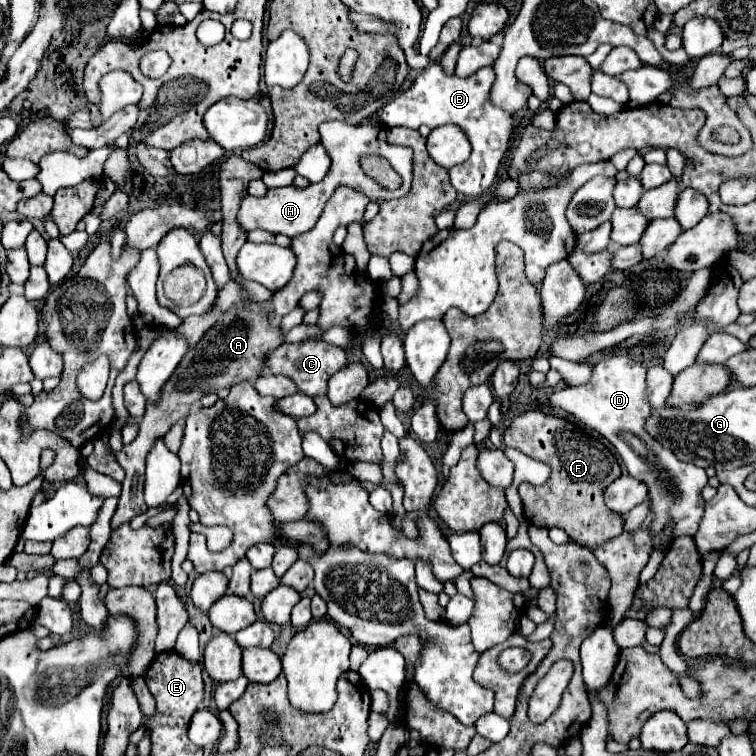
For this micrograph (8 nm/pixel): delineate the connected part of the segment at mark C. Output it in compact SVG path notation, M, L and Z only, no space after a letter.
M306 341L306 343L294 343L294 345L280 345L280 347L272 349L266 355L264 373L286 375L296 383L296 387L304 395L318 397L318 395L326 395L328 379L346 365L348 365L348 353L342 347L336 347L336 345L330 345L324 341Z

